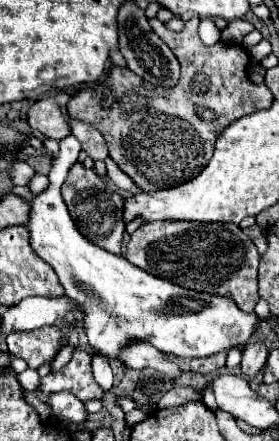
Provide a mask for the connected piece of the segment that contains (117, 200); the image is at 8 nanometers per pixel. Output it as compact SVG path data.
M77 162L73 164L73 168L69 168L69 176L61 186L61 196L69 208L69 214L73 214L73 222L81 234L85 234L91 242L113 254L121 252L125 222L123 222L123 194L117 188L107 184L93 170L87 170L81 162Z

